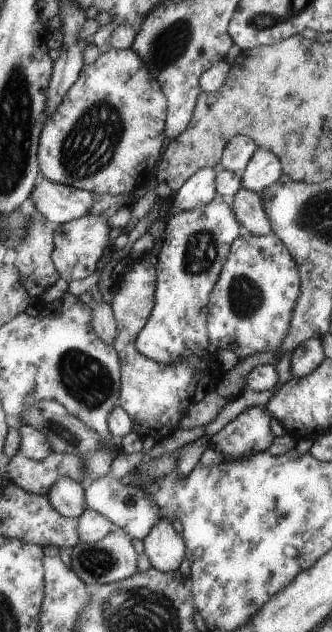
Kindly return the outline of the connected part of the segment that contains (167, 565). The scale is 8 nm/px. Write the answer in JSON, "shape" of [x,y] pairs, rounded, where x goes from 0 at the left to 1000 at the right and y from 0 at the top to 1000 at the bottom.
{"shape":[[[485,821],[431,858],[458,897],[488,905],[536,903],[557,881],[557,854],[524,840],[518,828]]]}

